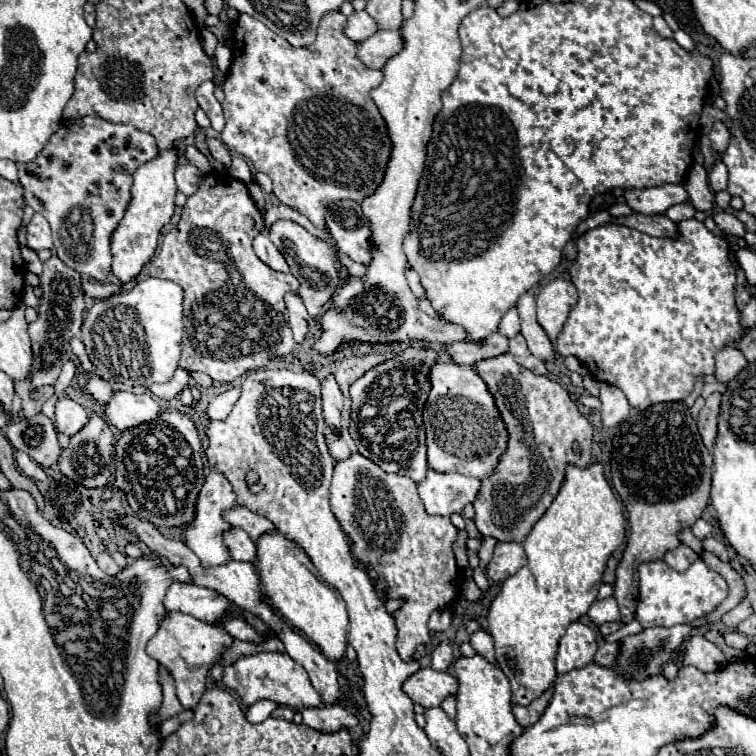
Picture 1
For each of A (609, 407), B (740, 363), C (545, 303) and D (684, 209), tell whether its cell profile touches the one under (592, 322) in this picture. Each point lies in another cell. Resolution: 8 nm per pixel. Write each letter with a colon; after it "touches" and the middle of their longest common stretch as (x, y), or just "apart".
A: touches (620, 390)
B: touches (717, 352)
C: touches (570, 309)
D: touches (685, 220)

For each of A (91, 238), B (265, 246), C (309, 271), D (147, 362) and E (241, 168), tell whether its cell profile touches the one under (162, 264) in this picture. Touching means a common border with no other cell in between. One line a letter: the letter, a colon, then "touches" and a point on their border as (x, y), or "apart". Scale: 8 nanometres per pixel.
A: apart
B: touches (262, 260)
C: touches (297, 279)
D: touches (183, 309)
E: touches (235, 178)

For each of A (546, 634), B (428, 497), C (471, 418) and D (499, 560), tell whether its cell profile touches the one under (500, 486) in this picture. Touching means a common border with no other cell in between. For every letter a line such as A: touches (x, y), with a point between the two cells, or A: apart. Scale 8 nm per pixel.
A: touches (556, 493)
B: touches (479, 492)
C: touches (500, 416)
D: touches (510, 542)

